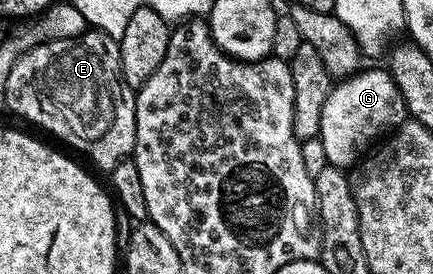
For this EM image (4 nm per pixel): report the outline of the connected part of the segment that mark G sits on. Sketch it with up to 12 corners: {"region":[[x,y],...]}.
{"region":[[390,70],[336,81],[321,108],[327,165],[354,167],[402,126]]}

